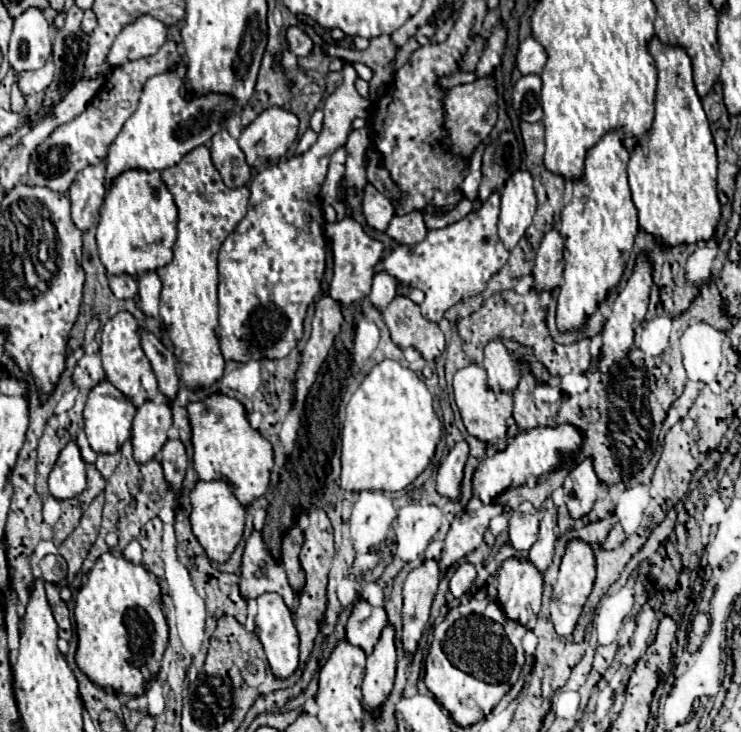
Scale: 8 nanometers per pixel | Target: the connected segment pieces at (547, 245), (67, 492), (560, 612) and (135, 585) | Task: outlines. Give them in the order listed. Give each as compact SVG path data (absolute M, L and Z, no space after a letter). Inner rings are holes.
M550 230L538 248L536 264L532 270L534 288L540 288L540 292L554 290L562 284L562 270L564 270L562 252L564 252L562 236L558 234L558 230Z
M68 442L60 452L60 458L48 476L48 488L56 500L74 498L86 488L86 464L76 442Z
M578 538L570 540L568 546L566 546L566 554L562 558L562 564L560 564L558 582L554 584L554 592L552 592L552 598L550 598L552 624L554 624L554 628L560 636L572 634L572 630L576 626L576 620L578 620L582 608L584 608L584 602L592 592L594 578L596 578L596 562L594 562L592 548L586 542L578 540Z
M104 554L88 574L88 582L76 596L76 664L102 690L142 696L152 674L162 668L162 656L168 646L168 626L160 608L160 586L154 574L144 566L134 566L126 558Z

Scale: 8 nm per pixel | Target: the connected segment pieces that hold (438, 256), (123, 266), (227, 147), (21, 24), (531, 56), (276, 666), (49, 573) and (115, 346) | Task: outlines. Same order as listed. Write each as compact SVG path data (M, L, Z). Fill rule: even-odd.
M494 192L464 220L454 222L442 230L430 230L426 240L420 244L400 244L388 258L376 264L374 270L390 274L398 284L406 284L408 288L420 288L426 294L426 300L420 304L422 314L428 320L438 322L452 304L480 294L488 280L508 262L510 254L504 250L498 238L498 216L500 194Z
M128 170L122 172L100 210L100 222L96 230L98 254L108 276L120 272L140 278L146 272L156 272L168 260L172 260L172 244L176 242L176 204L168 192L160 172Z
M226 130L212 136L210 152L214 166L228 188L240 188L250 182L250 166L244 160L244 152L240 150L236 138L232 138Z
M28 8L14 20L10 36L10 66L16 72L42 68L52 56L50 26L38 8Z
M526 38L524 42L520 42L516 66L522 74L540 74L546 64L546 58L548 56L544 52L544 46L536 38Z
M262 594L258 596L258 614L256 614L256 636L260 638L264 652L266 652L266 660L268 666L272 670L272 674L276 678L290 678L296 668L298 668L298 646L300 646L300 638L292 620L292 612L288 610L288 606L284 604L284 600L276 594Z
M48 554L40 560L42 578L50 582L62 582L66 576L66 560L60 554Z
M118 312L112 320L108 320L102 328L102 346L100 346L100 356L104 364L106 378L138 408L140 404L154 400L158 394L158 382L152 372L152 366L140 346L140 336L138 336L138 320L130 312Z

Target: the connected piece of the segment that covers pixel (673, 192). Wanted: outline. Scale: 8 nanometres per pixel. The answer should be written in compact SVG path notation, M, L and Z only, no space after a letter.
M658 38L650 40L650 54L658 68L656 90L656 116L650 132L638 142L628 162L628 182L632 190L632 202L638 210L638 224L644 232L652 234L658 244L672 248L678 244L696 244L710 240L720 222L720 200L716 186L716 146L710 132L708 118L692 82L692 64L684 48L662 44Z

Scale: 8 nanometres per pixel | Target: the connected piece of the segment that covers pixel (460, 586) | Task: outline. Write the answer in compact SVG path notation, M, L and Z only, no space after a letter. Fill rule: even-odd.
M462 562L462 564L456 568L456 572L454 572L452 580L450 580L450 592L454 594L454 598L464 596L464 594L470 590L474 578L476 578L474 566L468 564L468 562Z

